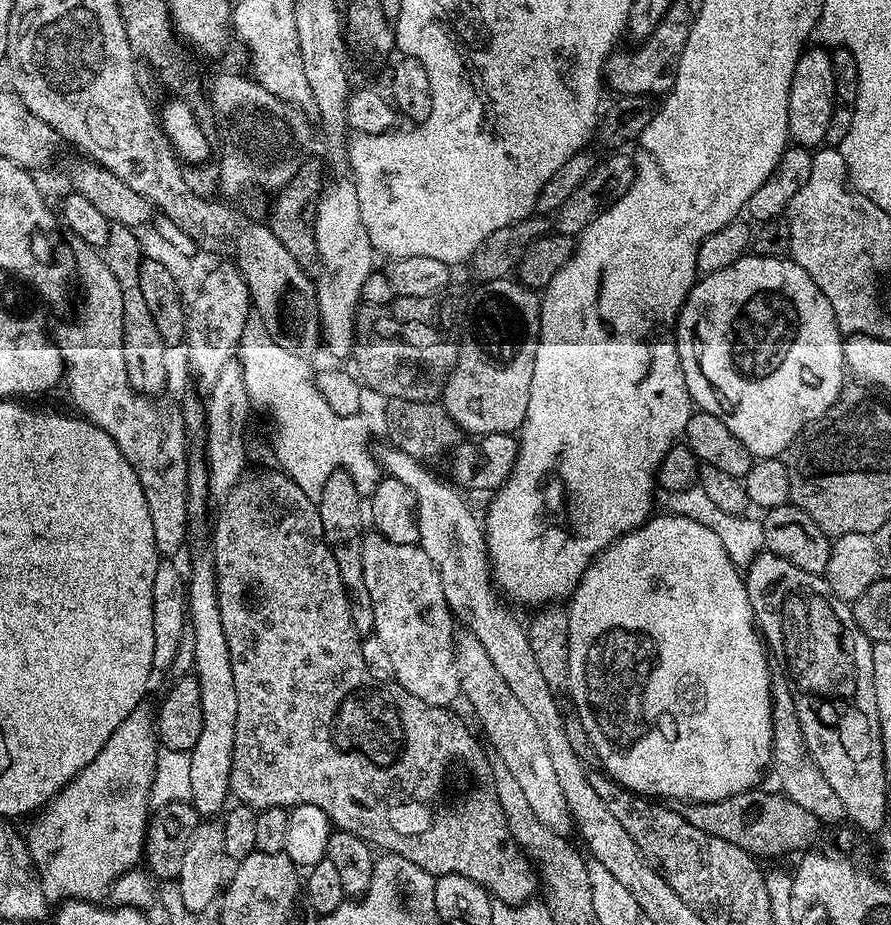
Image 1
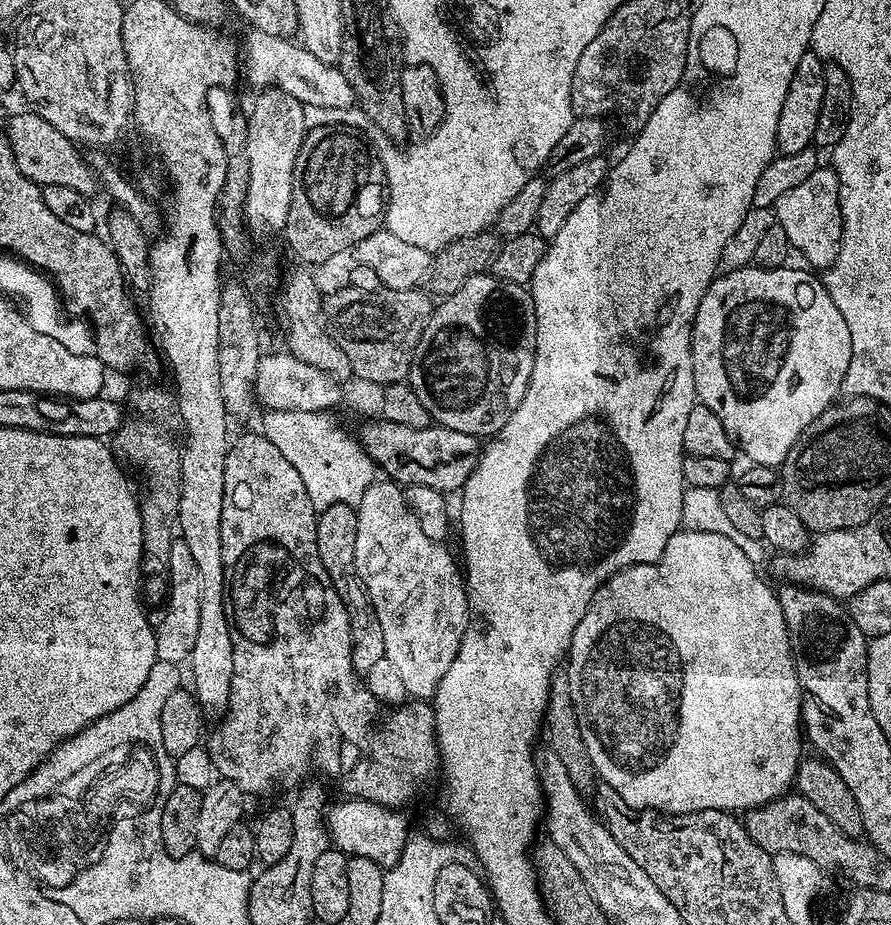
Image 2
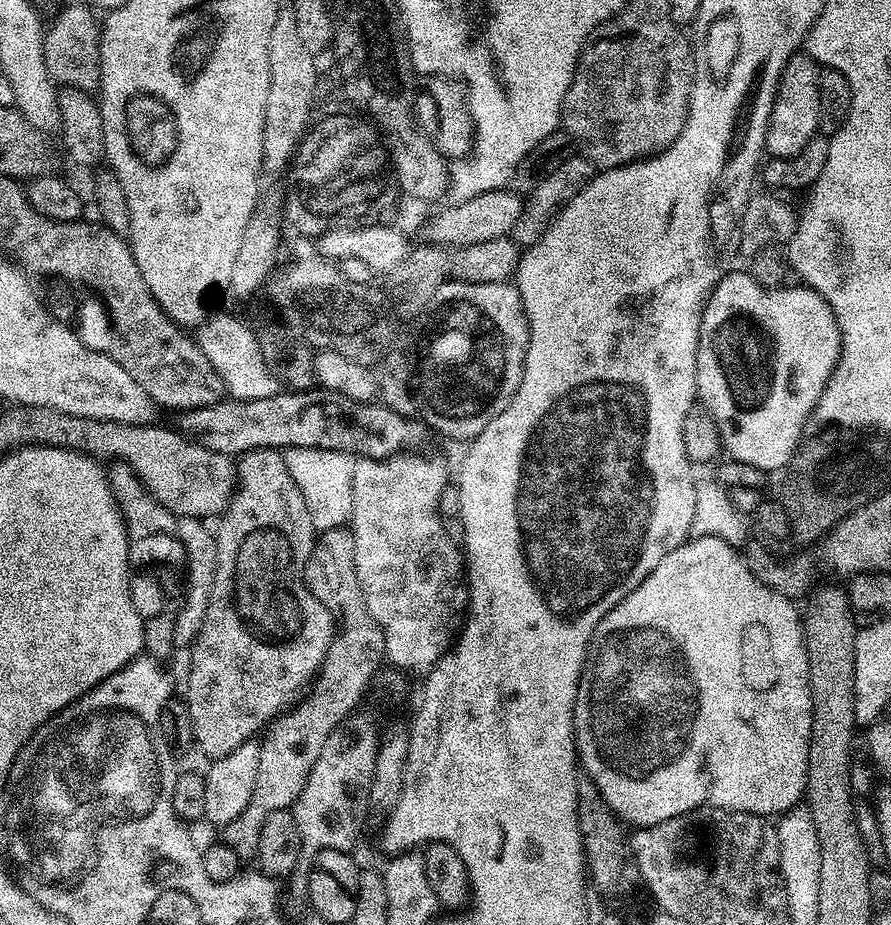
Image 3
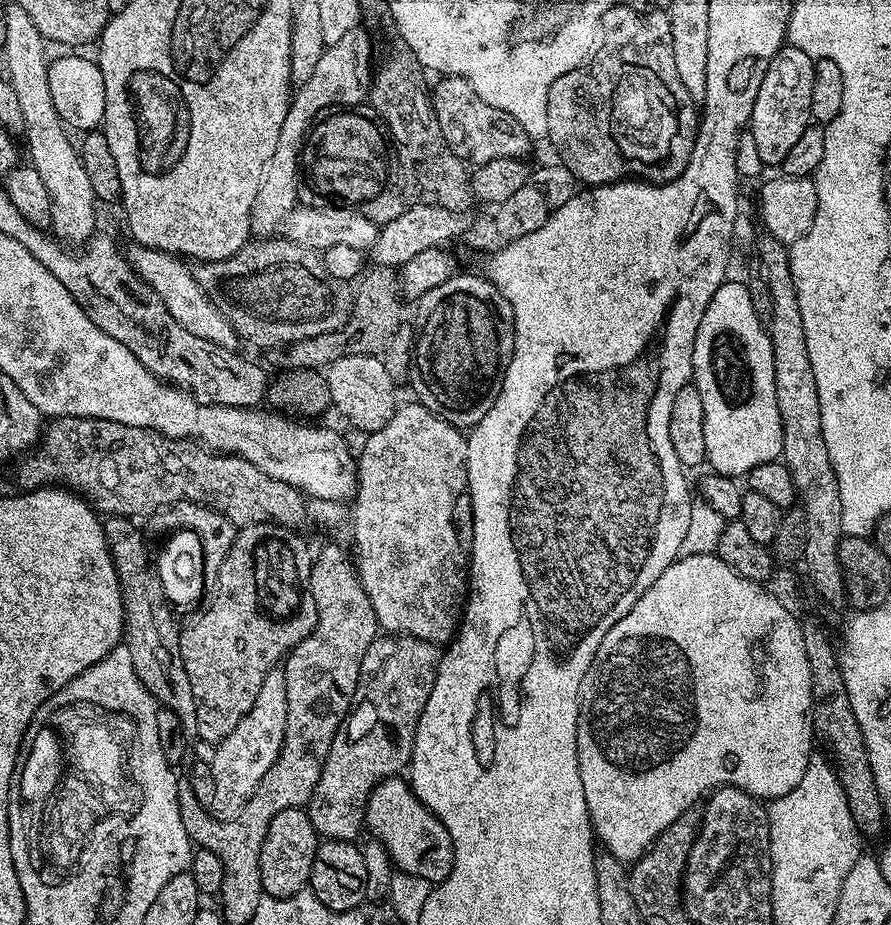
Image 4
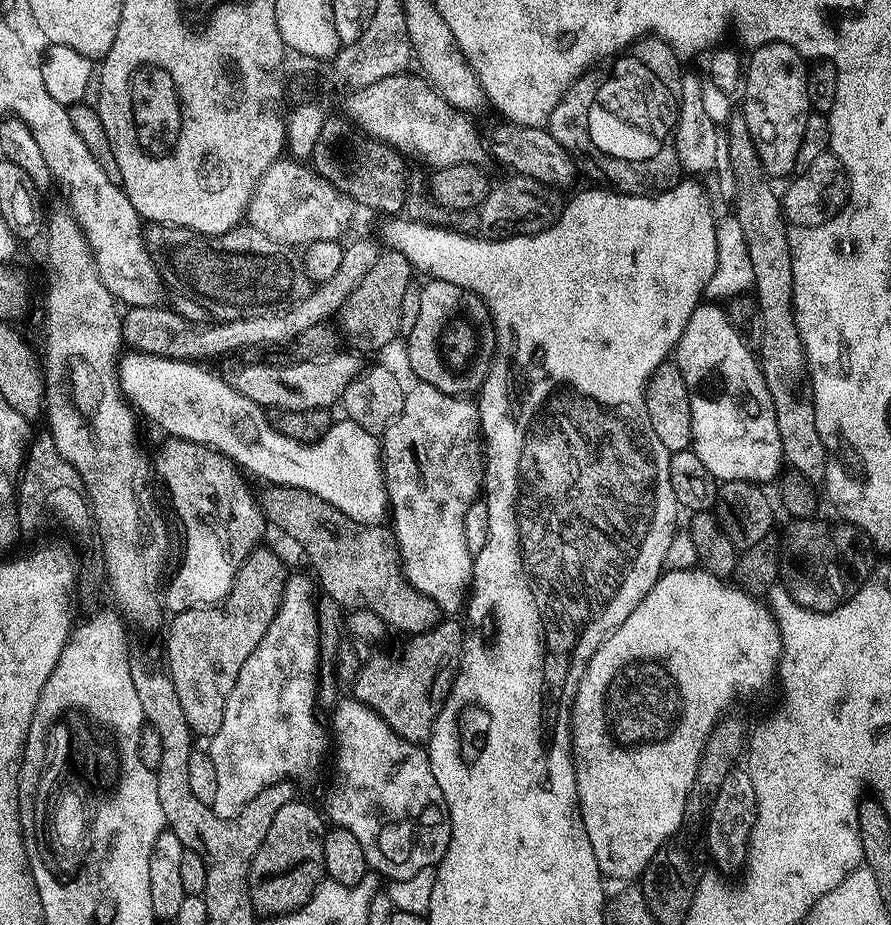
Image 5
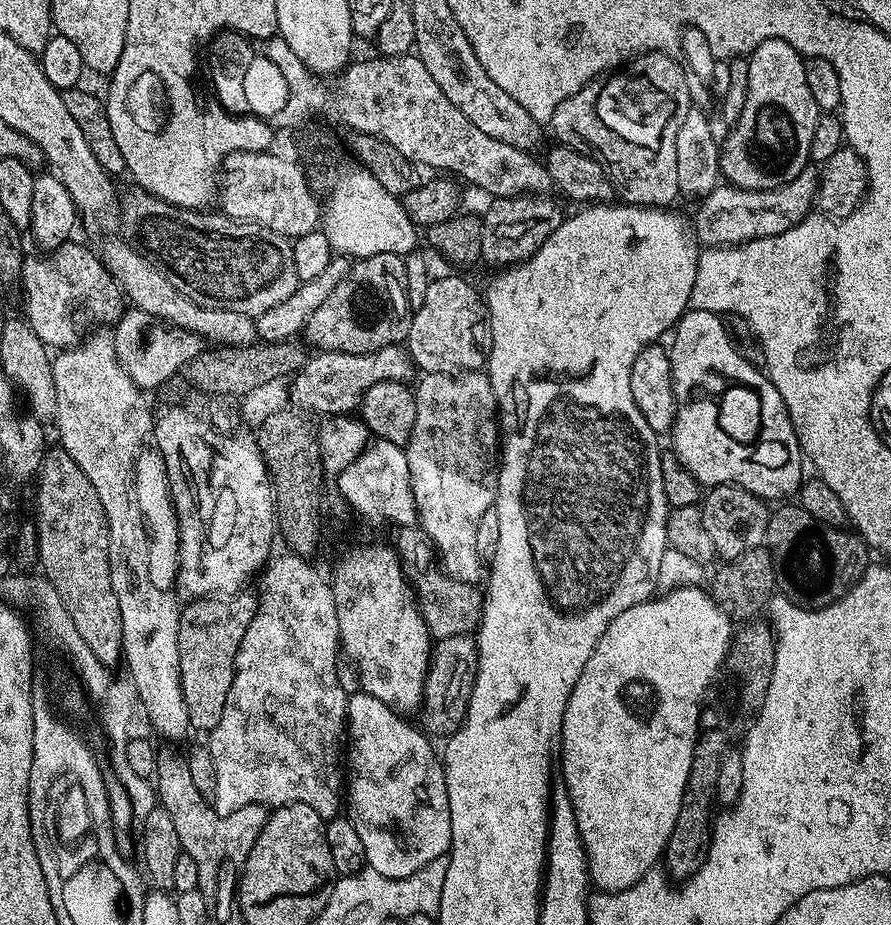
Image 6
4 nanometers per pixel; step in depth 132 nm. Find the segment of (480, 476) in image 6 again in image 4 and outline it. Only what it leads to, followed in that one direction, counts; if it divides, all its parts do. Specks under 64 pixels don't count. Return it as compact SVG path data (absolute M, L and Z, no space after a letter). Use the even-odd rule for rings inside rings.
M413 402L413 404L401 403L396 409L394 418L390 418L390 422L382 426L382 430L367 433L365 440L368 441L365 442L364 449L358 452L356 494L351 505L353 508L350 508L350 520L352 516L352 536L356 539L354 552L358 557L360 581L370 598L370 606L374 606L377 625L388 634L413 636L431 644L447 645L460 627L470 583L470 560L466 555L466 549L458 542L458 534L454 526L454 502L459 496L465 495L468 487L468 437L461 429L455 428L453 424L429 410L425 404Z

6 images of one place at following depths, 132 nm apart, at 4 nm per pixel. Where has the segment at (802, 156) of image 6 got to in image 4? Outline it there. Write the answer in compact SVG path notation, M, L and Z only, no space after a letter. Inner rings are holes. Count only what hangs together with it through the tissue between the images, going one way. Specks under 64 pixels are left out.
M785 43L784 47L778 50L778 54L774 54L762 78L762 86L758 86L758 98L754 98L750 121L750 131L764 166L783 165L787 152L797 144L798 138L802 138L802 130L810 127L810 90L814 90L815 65L814 57L790 43Z

